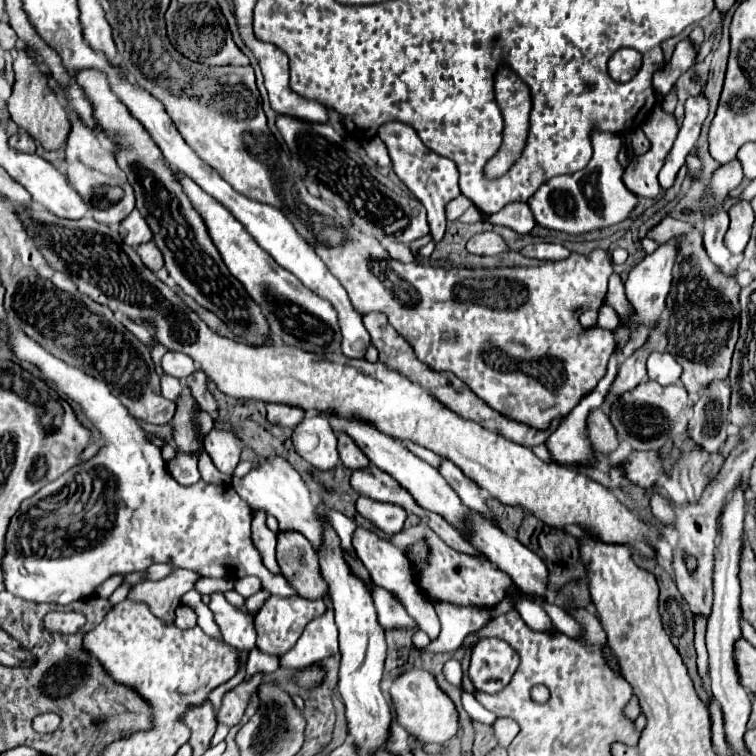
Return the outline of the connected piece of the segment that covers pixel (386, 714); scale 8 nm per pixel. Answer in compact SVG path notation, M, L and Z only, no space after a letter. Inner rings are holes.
M325 522L325 542L319 552L321 572L329 584L329 596L335 608L335 622L339 628L339 650L341 650L341 668L339 668L339 692L343 696L347 708L347 728L353 736L357 748L365 748L367 754L379 750L387 736L391 724L391 708L389 698L381 692L381 676L385 662L385 630L377 624L377 612L371 600L371 594L363 586L359 578L355 578L341 556L339 536Z

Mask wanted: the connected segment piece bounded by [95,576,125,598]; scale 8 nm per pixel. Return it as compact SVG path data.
M111 576L111 578L107 578L99 588L97 588L97 596L111 596L121 584L123 584L123 580L125 580L125 576Z

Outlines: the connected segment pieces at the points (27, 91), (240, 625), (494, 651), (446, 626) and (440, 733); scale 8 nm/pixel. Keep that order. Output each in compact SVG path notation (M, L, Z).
M17 48L17 58L13 62L13 70L15 70L13 94L7 100L7 110L13 118L13 122L19 128L27 130L45 150L59 150L69 136L67 110L59 102L57 94L49 88L49 84L45 84L45 76L41 76L41 68L37 68L37 64L33 64L33 60L29 60L29 56L25 56L25 52L21 52L21 48Z
M213 594L211 604L213 620L221 630L221 636L227 644L241 650L255 648L255 632L253 632L253 616L249 612L241 612L235 606L227 604L223 594Z
M477 640L469 664L469 680L475 690L497 694L511 682L517 666L519 656L509 648L509 644L505 644L505 640Z
M429 596L429 600L433 602L439 620L441 620L441 634L437 640L433 640L426 648L422 649L424 652L449 652L449 650L457 650L465 636L479 632L481 628L485 628L485 624L489 624L493 620L493 608L459 608L459 604L445 604L443 600L433 600L433 596Z
M409 670L401 674L389 690L393 700L393 710L397 720L405 730L423 744L443 744L453 738L459 730L459 714L455 710L453 700L447 692L437 684L435 676L427 670Z

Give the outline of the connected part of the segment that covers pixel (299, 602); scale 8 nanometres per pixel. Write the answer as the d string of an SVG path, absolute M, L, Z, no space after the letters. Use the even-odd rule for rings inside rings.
M271 596L263 608L255 614L255 628L257 628L257 646L273 656L281 656L291 650L301 636L303 628L325 612L325 604L321 600L307 600L301 596Z

